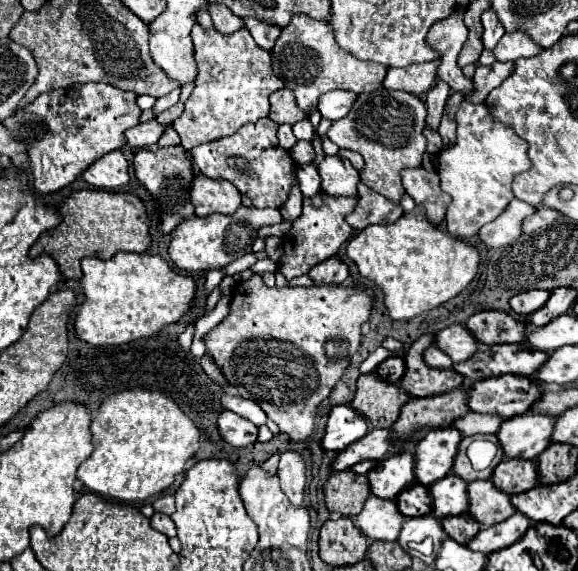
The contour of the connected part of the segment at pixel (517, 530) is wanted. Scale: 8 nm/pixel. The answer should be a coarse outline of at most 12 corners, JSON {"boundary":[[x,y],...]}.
{"boundary":[[516,512],[500,524],[480,528],[468,542],[492,554],[524,536],[530,520]]}

